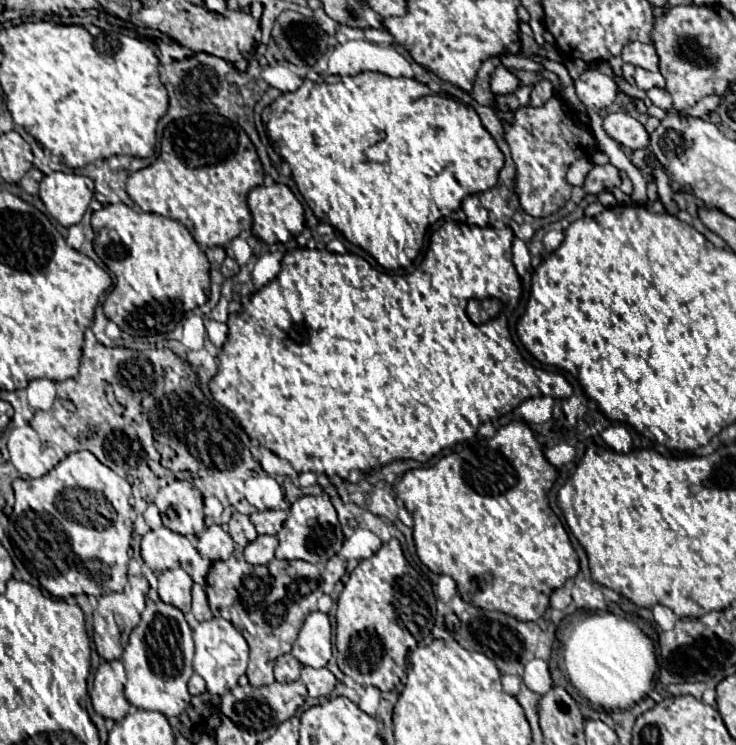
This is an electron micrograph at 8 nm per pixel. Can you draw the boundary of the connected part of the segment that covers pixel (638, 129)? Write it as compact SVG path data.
M628 112L608 114L604 118L604 130L608 132L610 138L614 138L616 142L620 142L628 150L644 148L650 142L646 128L636 118L632 118Z

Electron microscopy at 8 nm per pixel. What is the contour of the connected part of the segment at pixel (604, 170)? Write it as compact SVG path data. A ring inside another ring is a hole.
M612 164L606 166L594 166L582 186L586 194L600 194L602 190L612 190L620 186L620 170L614 168Z

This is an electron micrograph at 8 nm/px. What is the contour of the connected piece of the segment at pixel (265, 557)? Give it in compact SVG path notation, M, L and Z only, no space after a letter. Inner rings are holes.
M258 536L244 548L244 558L250 564L268 564L274 558L276 546L278 546L276 536Z

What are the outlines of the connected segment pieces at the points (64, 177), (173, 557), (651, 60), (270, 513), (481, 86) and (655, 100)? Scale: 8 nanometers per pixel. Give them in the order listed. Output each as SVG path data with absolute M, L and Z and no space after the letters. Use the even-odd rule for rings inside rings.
M50 172L40 182L40 198L48 214L66 228L82 220L92 196L92 180L82 174Z
M164 526L158 530L150 530L142 536L142 560L154 572L184 568L200 586L204 586L208 568L212 564L198 554L198 550L190 544L188 538Z
M630 42L622 50L622 60L628 62L628 64L632 64L632 66L640 66L644 70L658 72L658 54L656 54L656 50L654 50L652 44Z
M264 510L250 514L250 520L256 526L258 534L278 534L286 516L288 514L284 510Z
M488 58L488 60L482 64L482 68L480 68L478 76L476 76L474 90L472 90L472 98L478 100L478 102L484 104L484 106L492 106L492 102L494 102L494 94L492 94L492 90L490 90L490 86L488 86L488 78L490 78L492 70L494 70L498 64L500 64L500 58Z
M652 88L646 92L646 96L652 100L652 104L656 104L662 110L670 110L672 108L672 98L664 88Z

